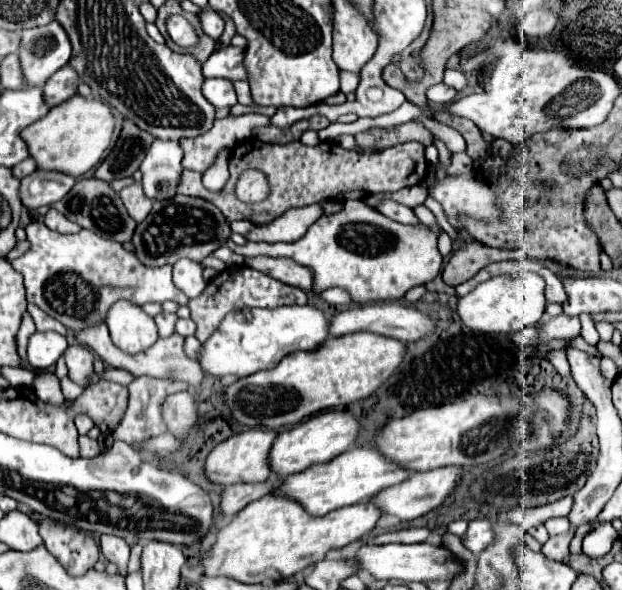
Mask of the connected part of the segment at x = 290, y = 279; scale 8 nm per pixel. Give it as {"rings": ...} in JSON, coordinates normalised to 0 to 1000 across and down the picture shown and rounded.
{"rings":[[[397,436],[394,439],[397,449],[404,449],[413,459],[423,459],[426,466],[481,486],[487,493],[500,493],[503,490],[503,459],[497,453],[487,453],[468,439],[452,439],[452,436]]]}

